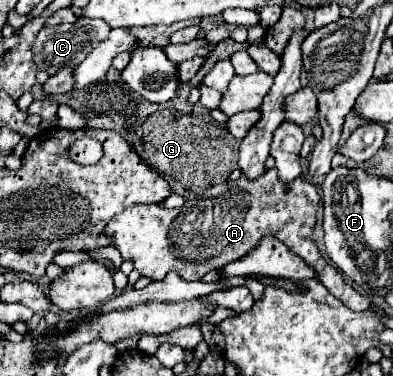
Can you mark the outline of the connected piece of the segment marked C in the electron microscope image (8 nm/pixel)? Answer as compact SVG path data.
M79 18L73 24L43 26L33 42L33 60L37 68L47 72L49 76L57 74L61 68L75 68L101 40L107 38L107 32L109 26L97 18Z

